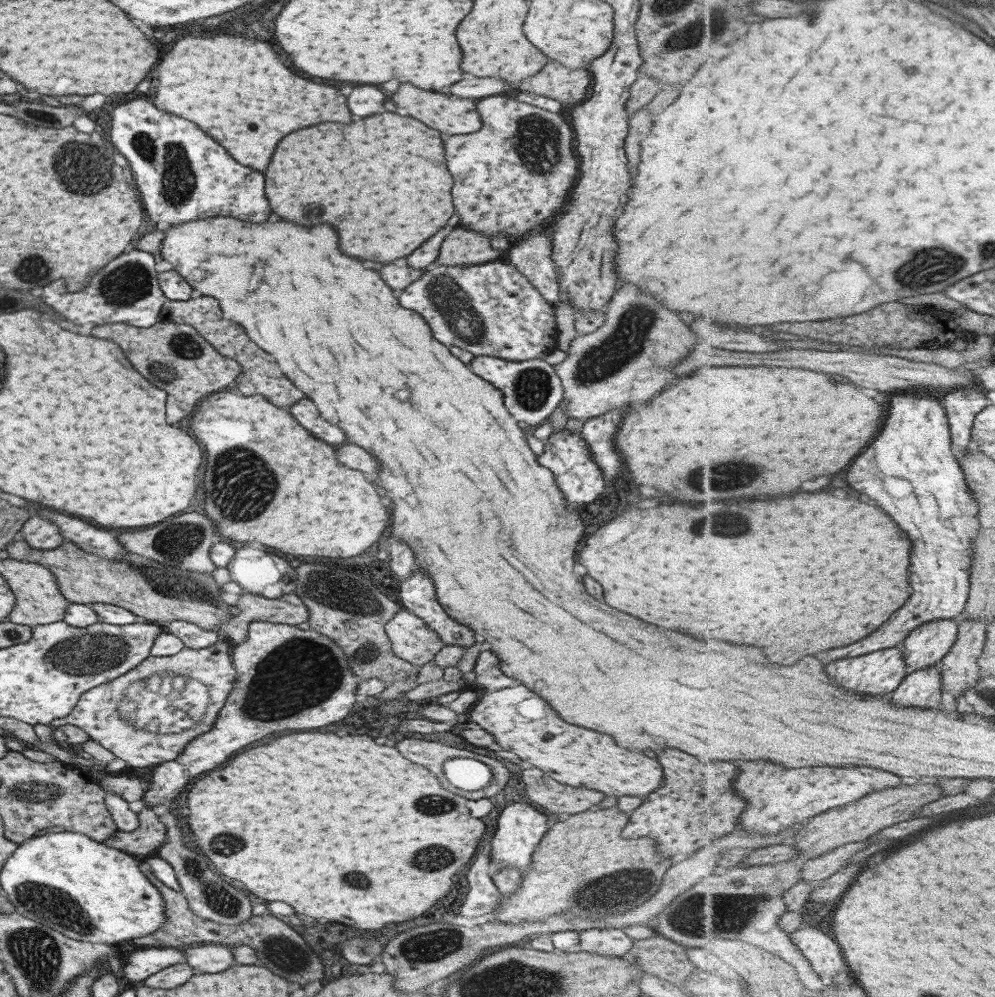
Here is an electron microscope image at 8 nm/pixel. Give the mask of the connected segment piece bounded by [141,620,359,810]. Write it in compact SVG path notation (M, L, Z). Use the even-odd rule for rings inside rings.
M254 620L247 627L245 641L237 644L231 652L231 662L236 675L234 687L227 695L223 707L217 712L212 727L207 732L202 732L195 740L187 742L187 746L173 760L155 765L141 798L145 807L159 810L169 806L182 789L189 787L195 776L213 770L215 766L231 758L237 750L249 746L255 740L261 740L267 734L281 730L321 728L345 718L347 712L354 709L355 690L359 679L349 671L346 656L330 638L311 629L301 630L295 625L261 620Z

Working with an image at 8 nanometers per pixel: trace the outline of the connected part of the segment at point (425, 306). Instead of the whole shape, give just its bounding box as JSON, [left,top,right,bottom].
[397,260,556,362]

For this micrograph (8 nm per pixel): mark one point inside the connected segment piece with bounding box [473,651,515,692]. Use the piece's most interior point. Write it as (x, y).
(486, 670)

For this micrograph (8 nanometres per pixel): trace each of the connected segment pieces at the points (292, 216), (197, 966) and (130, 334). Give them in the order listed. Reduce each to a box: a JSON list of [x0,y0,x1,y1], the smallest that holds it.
[[263,112,453,264],[184,944,239,973],[91,321,241,424]]

